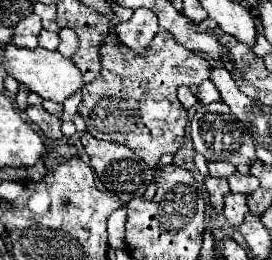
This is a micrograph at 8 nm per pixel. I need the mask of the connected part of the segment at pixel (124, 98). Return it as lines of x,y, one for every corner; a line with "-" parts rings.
163,28
157,30
157,36
151,40
143,54
135,54
131,48
121,44
113,36
105,36
101,40
101,76
85,86
83,100
77,108
79,116
87,124
87,132
97,140
105,142
119,142
131,148
149,168
159,164
163,154
175,154
183,146
185,126
187,126
187,110
177,100
177,88
181,85
199,85
209,78
211,65
199,54
183,48
165,32

